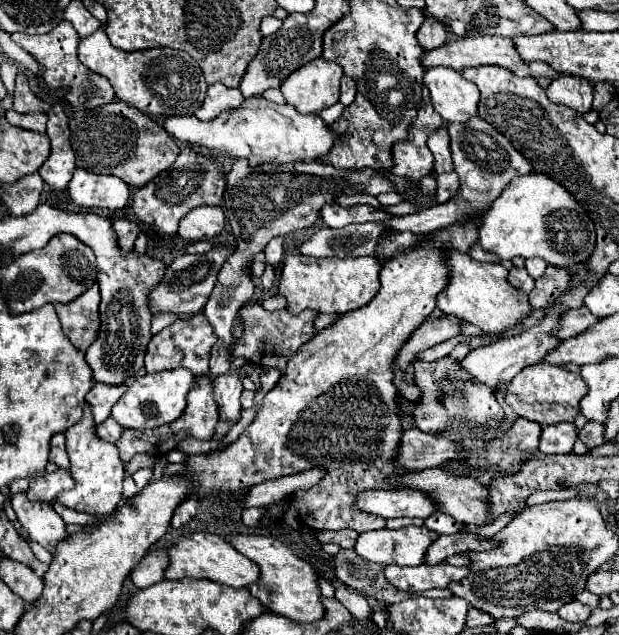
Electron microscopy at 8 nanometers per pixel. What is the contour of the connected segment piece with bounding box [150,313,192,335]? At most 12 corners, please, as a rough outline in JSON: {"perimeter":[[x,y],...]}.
{"perimeter":[[158,313],[151,321],[151,333],[192,314]]}

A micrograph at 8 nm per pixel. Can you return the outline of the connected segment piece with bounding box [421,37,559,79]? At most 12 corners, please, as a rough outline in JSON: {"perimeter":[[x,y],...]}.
{"perimeter":[[507,37],[455,39],[421,55],[425,69],[499,65],[519,77],[559,77],[525,63]]}

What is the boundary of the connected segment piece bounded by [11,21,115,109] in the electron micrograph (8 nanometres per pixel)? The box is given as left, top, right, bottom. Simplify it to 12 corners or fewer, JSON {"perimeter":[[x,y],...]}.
{"perimeter":[[61,21],[45,35],[11,39],[45,67],[49,89],[75,109],[109,103],[107,77],[77,57],[79,35]]}

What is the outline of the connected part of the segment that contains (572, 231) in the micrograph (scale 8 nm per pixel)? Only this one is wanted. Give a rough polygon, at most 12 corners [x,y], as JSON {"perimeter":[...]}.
{"perimeter":[[545,175],[515,177],[483,213],[499,259],[575,269],[595,249],[585,209]]}

